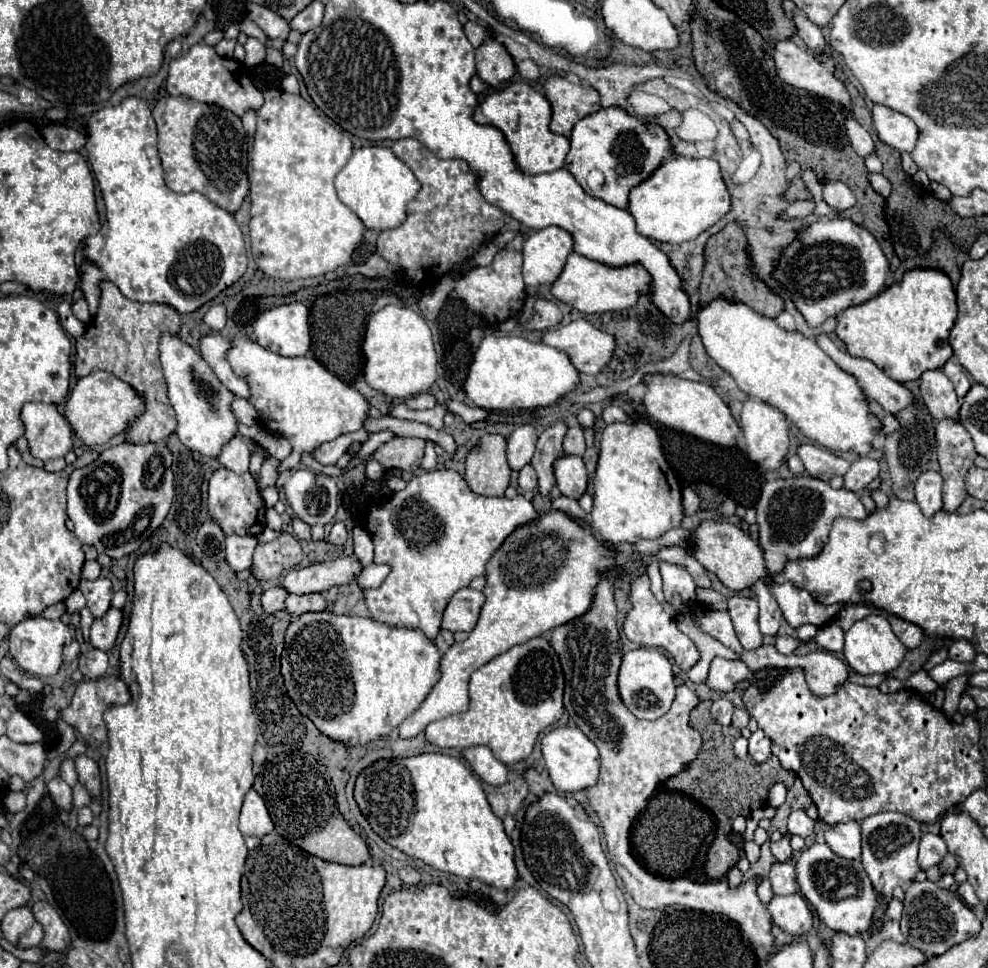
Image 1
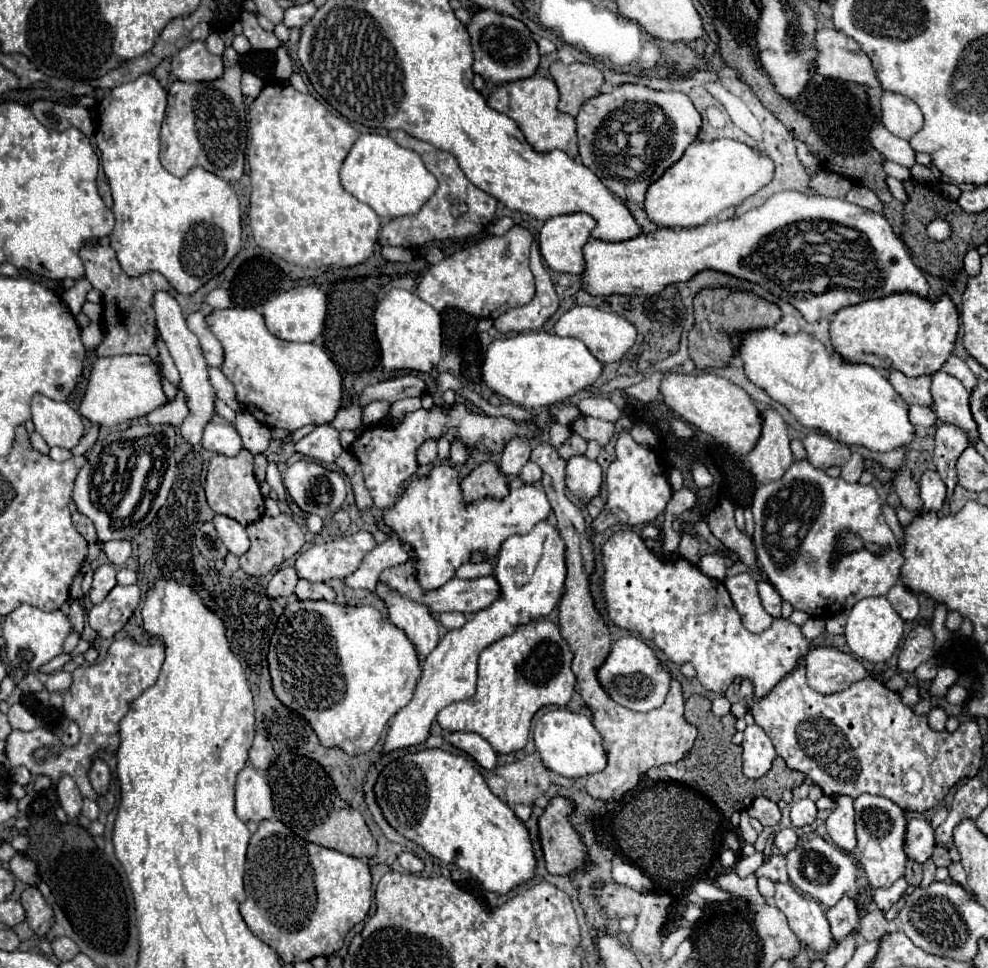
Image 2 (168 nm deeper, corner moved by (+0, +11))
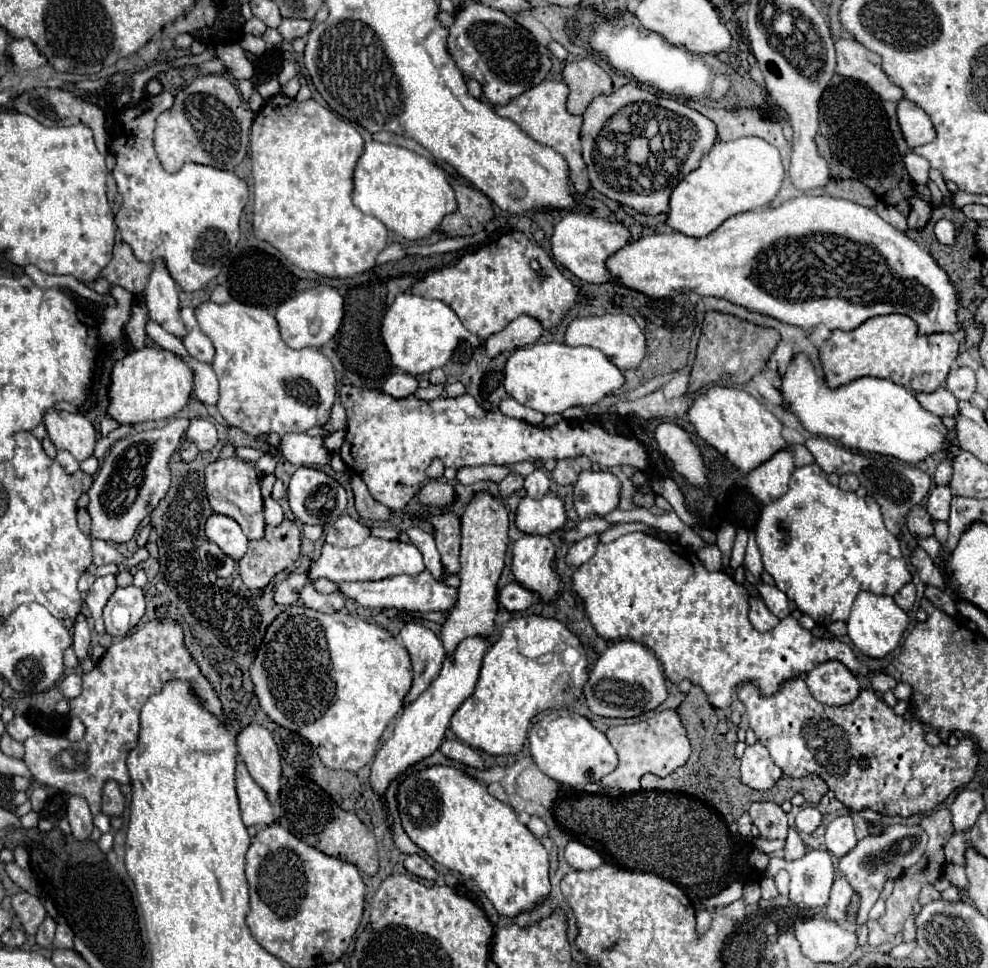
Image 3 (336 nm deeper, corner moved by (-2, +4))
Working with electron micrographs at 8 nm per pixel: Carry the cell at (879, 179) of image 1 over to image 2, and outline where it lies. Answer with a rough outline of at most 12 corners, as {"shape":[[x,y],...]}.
{"shape":[[889,177],[887,185],[895,199],[907,203],[901,181]]}

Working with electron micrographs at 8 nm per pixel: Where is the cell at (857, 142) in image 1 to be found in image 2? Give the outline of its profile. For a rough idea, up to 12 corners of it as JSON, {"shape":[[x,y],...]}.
{"shape":[[883,125],[871,133],[871,145],[889,161],[915,165],[909,141],[889,133]]}

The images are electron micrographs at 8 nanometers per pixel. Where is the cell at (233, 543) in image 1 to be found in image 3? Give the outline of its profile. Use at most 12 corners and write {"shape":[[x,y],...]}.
{"shape":[[209,516],[205,534],[233,560],[249,540],[229,516]]}

